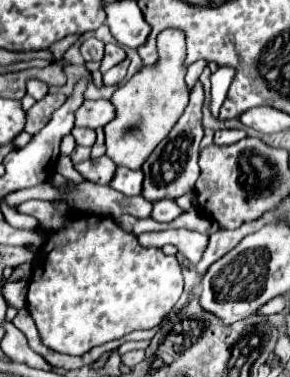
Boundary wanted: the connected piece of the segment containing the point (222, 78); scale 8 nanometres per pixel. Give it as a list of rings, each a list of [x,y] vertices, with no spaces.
[[[219,66],[217,72],[211,74],[211,96],[213,96],[211,112],[213,116],[219,114],[219,108],[225,100],[225,88],[229,88],[231,82],[233,82],[233,70],[229,70],[227,66]]]

